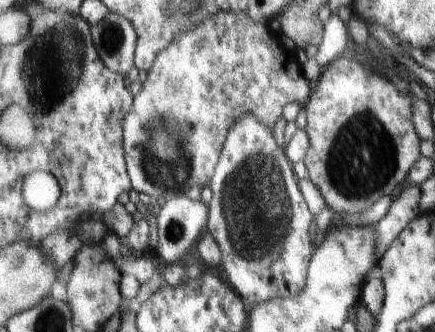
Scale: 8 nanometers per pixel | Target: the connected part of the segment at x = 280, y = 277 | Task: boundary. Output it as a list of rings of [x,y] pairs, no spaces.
[[[245,113],[235,121],[235,124],[233,124],[231,128],[229,128],[223,148],[220,152],[219,160],[217,161],[217,166],[215,166],[213,176],[209,182],[209,187],[211,188],[213,196],[208,206],[206,231],[213,236],[220,248],[221,254],[223,254],[223,268],[225,268],[225,272],[227,272],[229,282],[233,284],[231,287],[236,292],[239,292],[249,304],[256,305],[276,298],[293,298],[299,293],[302,293],[306,283],[309,261],[311,260],[311,256],[313,256],[313,251],[315,249],[311,242],[311,238],[309,237],[309,225],[311,218],[313,217],[312,212],[309,210],[301,189],[298,187],[299,179],[293,172],[292,163],[287,158],[284,148],[284,145],[279,146],[279,144],[277,144],[273,131],[265,123],[258,121],[253,113]]]

